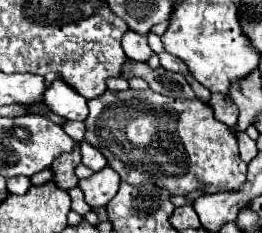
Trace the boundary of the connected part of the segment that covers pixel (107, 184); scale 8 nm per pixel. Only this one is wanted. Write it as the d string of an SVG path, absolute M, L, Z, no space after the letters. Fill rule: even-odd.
M103 168L99 172L95 172L89 178L79 180L79 188L85 194L85 202L95 210L101 206L107 206L107 202L115 196L117 188L121 184L119 174L113 168Z

